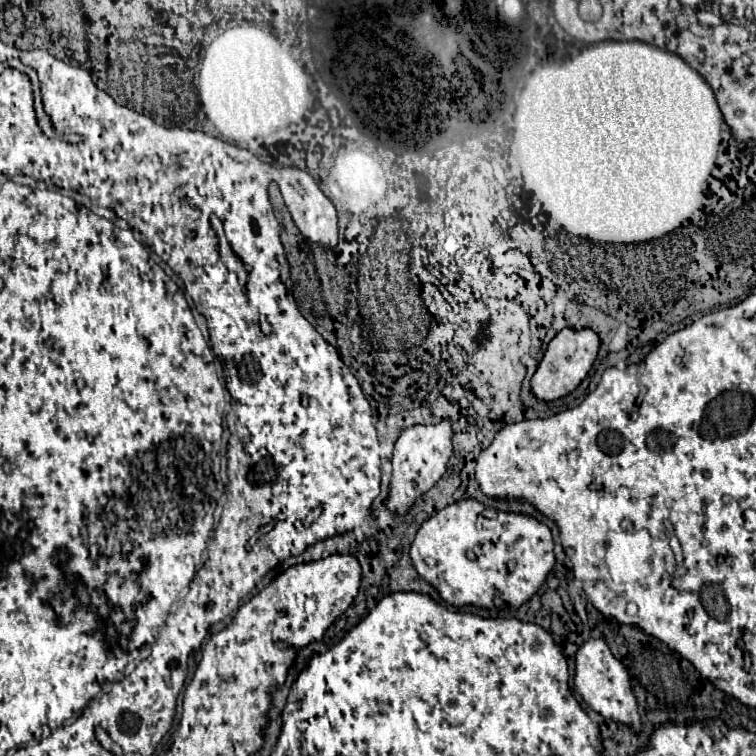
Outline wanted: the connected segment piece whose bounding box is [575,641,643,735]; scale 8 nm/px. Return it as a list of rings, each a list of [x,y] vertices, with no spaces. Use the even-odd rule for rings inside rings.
[[[587,641],[575,655],[575,691],[585,699],[585,703],[607,719],[629,725],[637,735],[643,731],[643,719],[639,711],[637,697],[633,695],[631,683],[627,679],[627,669],[619,663],[603,641]]]

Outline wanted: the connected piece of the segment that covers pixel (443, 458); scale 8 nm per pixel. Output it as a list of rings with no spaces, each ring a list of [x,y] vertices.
[[[443,419],[437,425],[413,425],[405,429],[393,449],[393,475],[389,485],[387,511],[393,515],[407,515],[413,503],[427,493],[446,472],[447,463],[453,454],[451,421]]]

